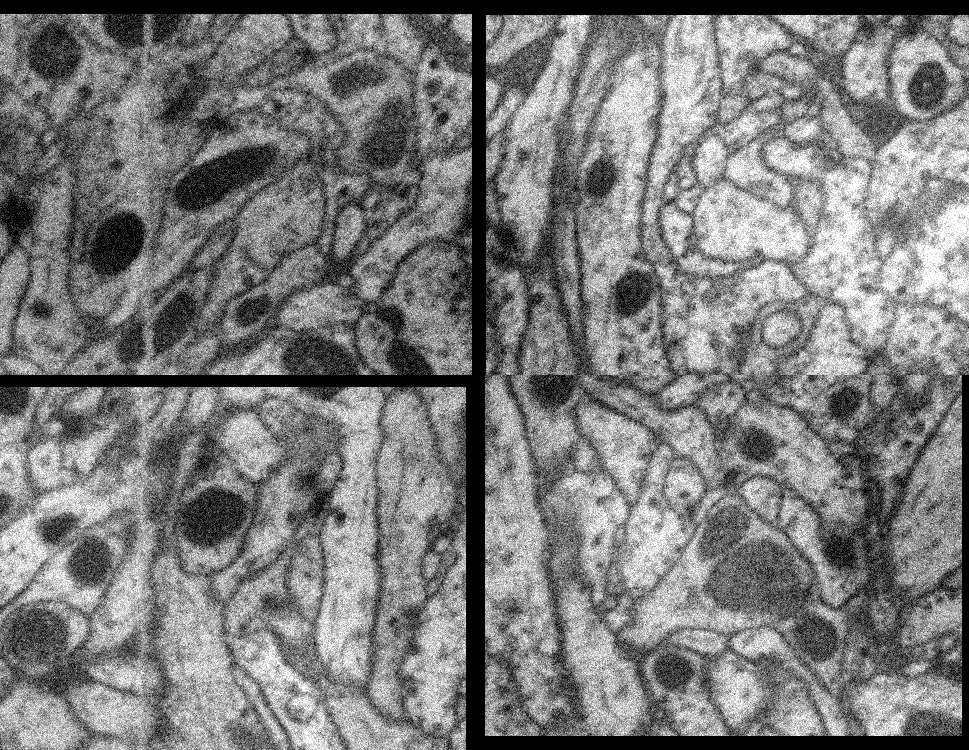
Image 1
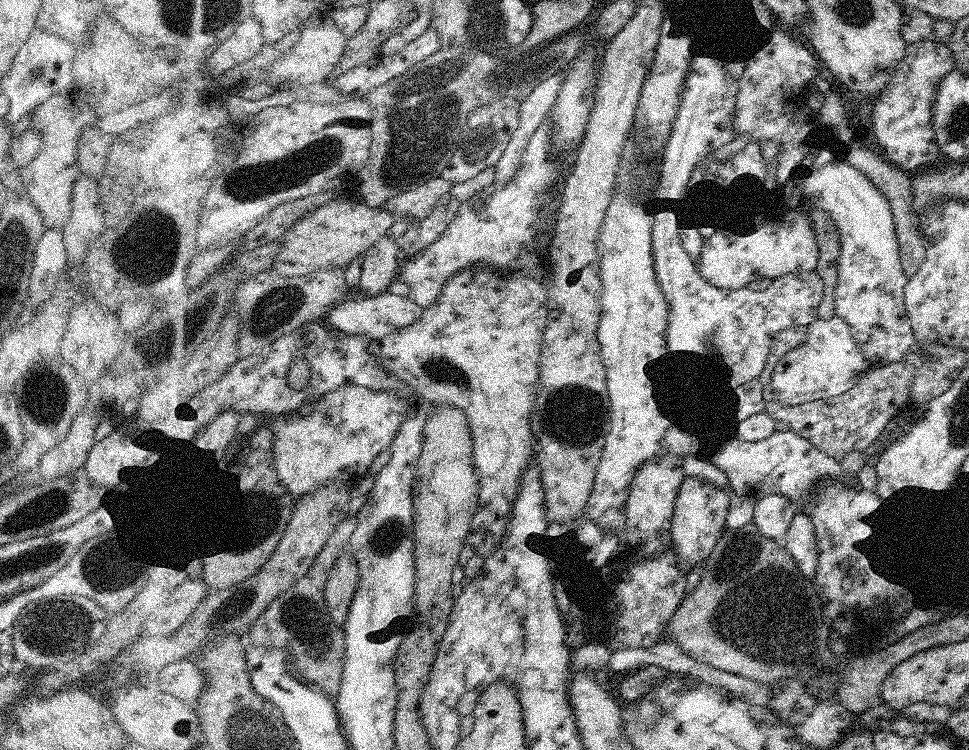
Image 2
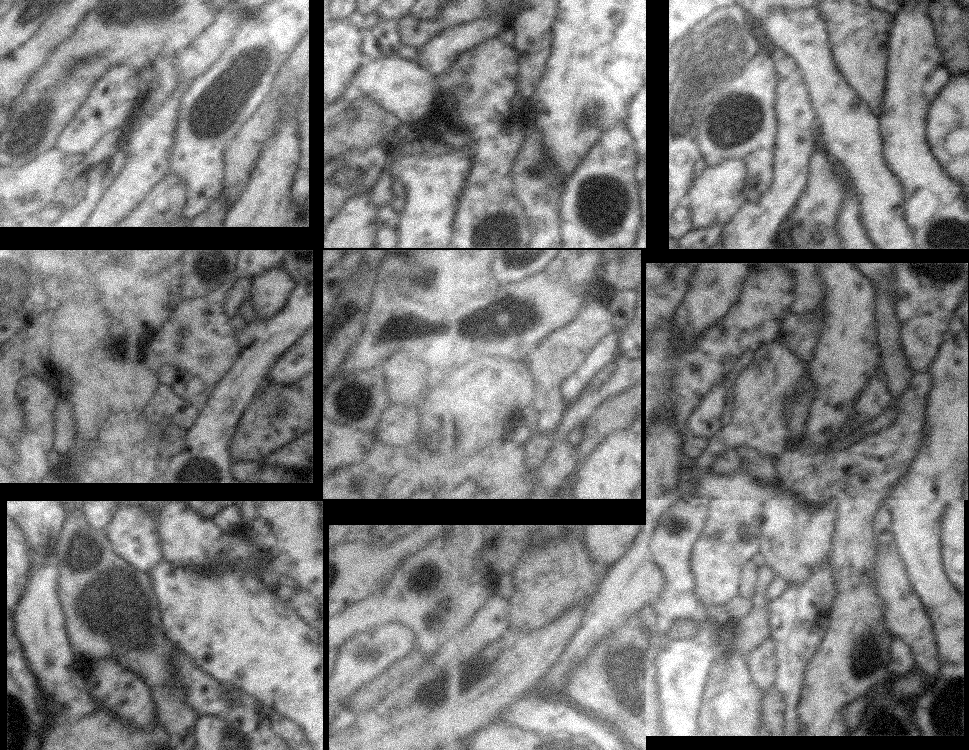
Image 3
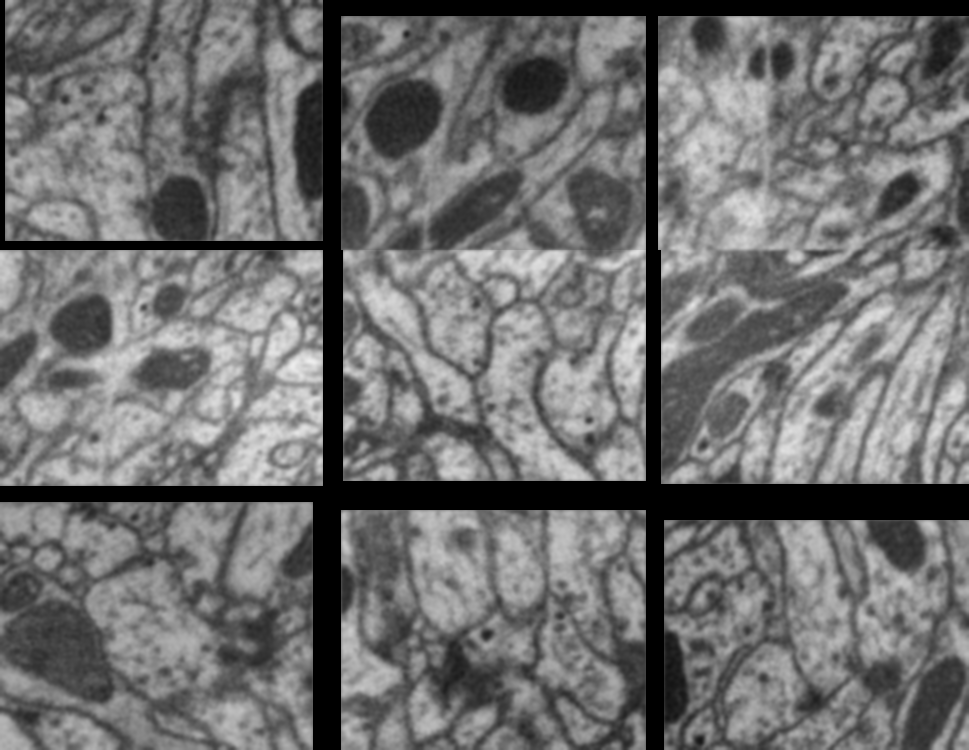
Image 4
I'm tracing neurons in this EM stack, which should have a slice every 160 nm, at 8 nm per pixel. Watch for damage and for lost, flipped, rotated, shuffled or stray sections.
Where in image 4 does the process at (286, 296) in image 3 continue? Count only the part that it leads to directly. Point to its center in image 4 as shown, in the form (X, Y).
(887, 97)

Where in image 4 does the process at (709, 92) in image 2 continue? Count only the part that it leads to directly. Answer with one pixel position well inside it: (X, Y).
(672, 664)

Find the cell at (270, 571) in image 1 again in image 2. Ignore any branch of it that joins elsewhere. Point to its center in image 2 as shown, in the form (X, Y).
(287, 624)

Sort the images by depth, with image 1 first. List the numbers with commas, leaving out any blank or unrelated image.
1, 2, 4, 3

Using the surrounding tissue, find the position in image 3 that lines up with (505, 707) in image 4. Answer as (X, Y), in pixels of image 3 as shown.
(822, 633)

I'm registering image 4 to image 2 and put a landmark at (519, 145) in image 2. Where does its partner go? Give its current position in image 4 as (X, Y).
(770, 407)

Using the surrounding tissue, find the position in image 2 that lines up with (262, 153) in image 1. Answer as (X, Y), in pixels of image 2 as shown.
(307, 156)

